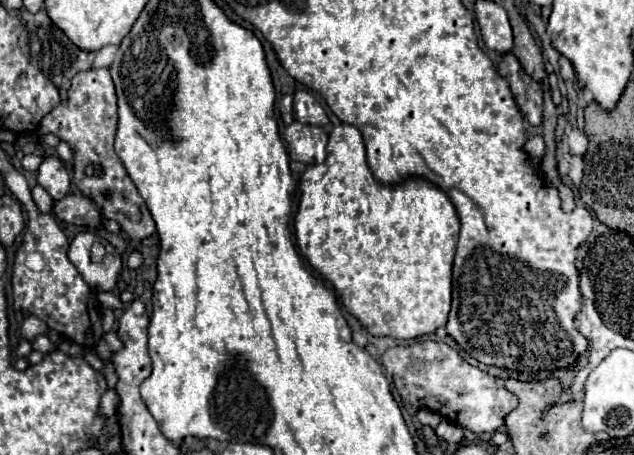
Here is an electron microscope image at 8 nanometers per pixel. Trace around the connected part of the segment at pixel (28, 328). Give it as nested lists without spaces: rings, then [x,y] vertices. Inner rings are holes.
[[[28,316],[24,322],[22,322],[22,336],[26,338],[26,340],[34,340],[38,334],[46,334],[48,332],[48,326],[46,326],[46,322],[42,322],[38,316]]]

